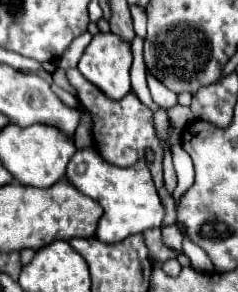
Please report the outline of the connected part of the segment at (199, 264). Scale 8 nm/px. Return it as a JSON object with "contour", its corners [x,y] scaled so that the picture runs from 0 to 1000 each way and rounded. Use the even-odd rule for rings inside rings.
{"contour":[[[769,825],[769,866],[803,887],[803,914],[853,935],[895,935],[895,908],[887,887],[870,880],[870,866],[853,866],[828,839],[811,839],[803,825]]]}

